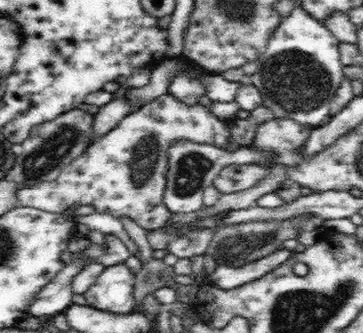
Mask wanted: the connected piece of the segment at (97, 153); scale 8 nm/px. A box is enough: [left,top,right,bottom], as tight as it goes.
[17,93,234,231]

